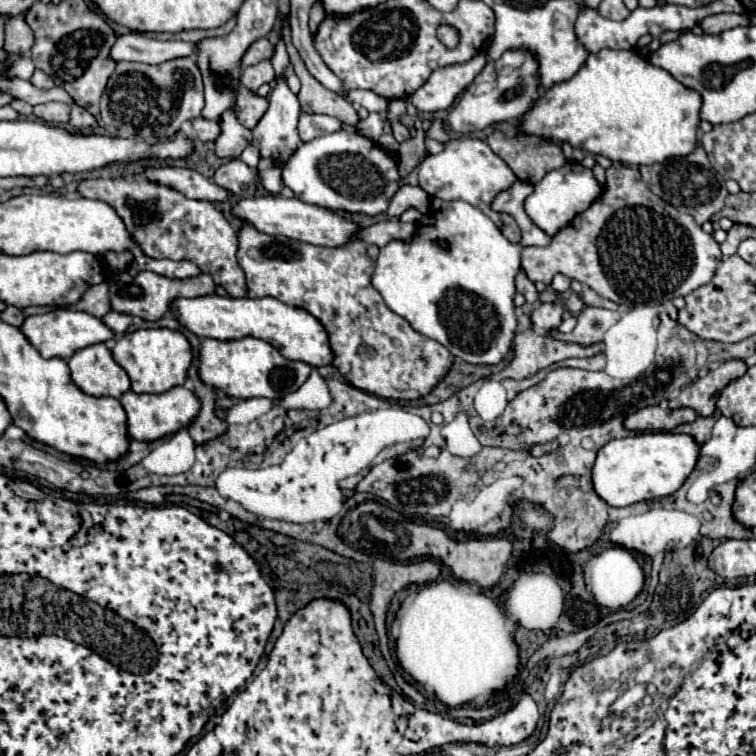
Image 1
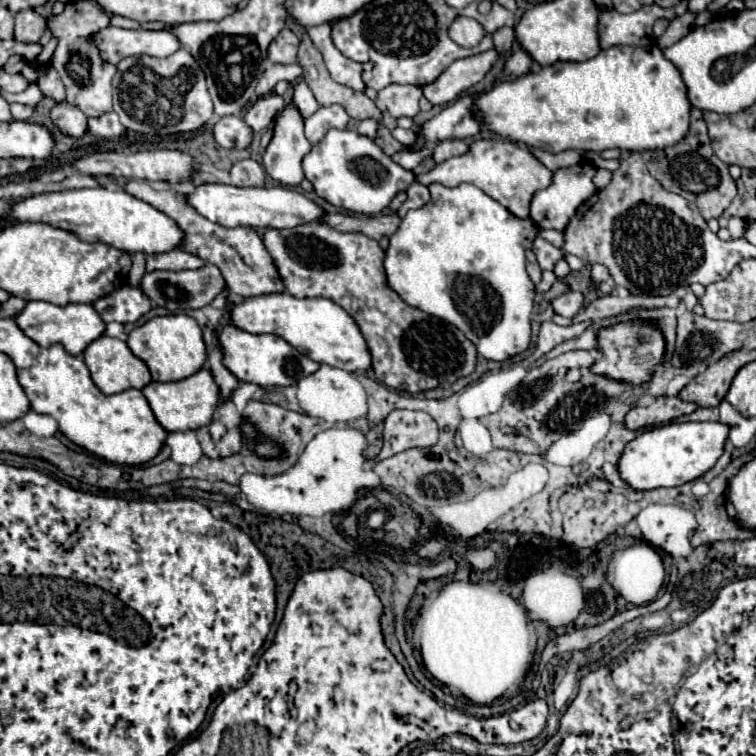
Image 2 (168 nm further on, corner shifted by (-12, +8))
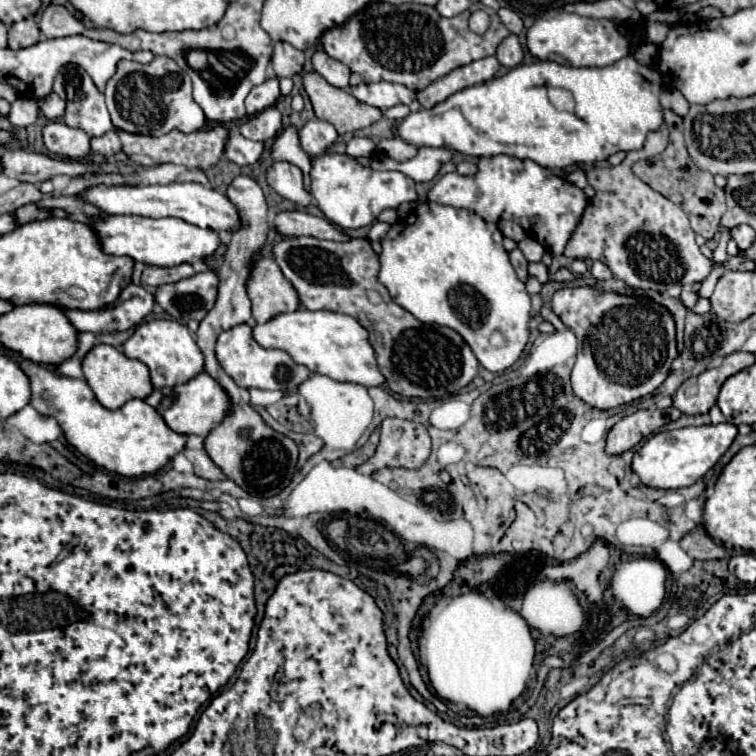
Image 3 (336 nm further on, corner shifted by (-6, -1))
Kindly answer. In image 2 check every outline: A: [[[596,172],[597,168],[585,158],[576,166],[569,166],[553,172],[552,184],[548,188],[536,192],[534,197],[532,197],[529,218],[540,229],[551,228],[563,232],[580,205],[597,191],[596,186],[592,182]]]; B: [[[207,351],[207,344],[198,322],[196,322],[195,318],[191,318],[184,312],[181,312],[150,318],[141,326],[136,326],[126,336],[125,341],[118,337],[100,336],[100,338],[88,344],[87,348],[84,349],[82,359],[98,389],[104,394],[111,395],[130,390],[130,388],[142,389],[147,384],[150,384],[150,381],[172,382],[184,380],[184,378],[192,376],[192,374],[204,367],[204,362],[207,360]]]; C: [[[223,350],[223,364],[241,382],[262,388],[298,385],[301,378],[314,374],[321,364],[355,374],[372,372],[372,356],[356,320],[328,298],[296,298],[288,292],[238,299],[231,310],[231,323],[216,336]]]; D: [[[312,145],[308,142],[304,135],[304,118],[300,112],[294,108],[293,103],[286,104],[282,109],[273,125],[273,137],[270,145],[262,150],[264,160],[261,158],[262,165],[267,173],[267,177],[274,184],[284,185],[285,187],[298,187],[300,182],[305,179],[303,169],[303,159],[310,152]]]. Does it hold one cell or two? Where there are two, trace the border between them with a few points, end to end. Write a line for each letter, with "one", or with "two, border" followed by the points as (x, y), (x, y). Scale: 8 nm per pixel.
A: one
B: two, border (126, 340), (127, 347), (145, 363), (152, 380)
C: two, border (230, 323), (251, 333), (273, 333), (282, 337), (301, 353), (307, 355), (320, 365)
D: one

